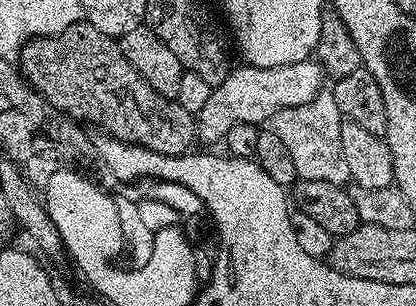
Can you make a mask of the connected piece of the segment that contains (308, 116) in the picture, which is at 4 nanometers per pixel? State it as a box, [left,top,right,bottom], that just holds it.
[271,91,349,186]

